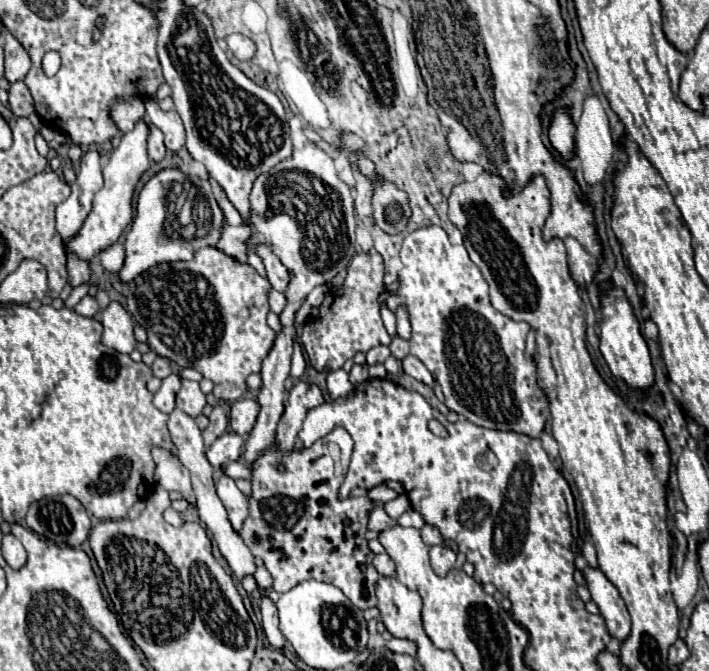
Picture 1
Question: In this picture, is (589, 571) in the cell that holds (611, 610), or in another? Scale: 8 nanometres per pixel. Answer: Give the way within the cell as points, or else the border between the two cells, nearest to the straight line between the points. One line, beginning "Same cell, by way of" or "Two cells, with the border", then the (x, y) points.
Same cell, by way of (600, 591)

